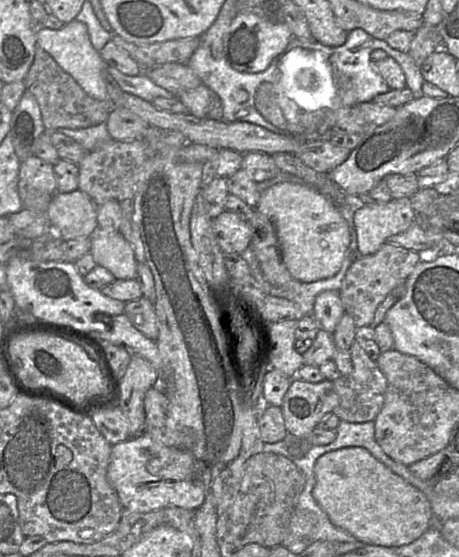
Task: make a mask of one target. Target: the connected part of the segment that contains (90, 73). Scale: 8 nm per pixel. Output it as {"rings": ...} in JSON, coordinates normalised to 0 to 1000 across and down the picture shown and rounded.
{"rings":[[[161,36],[124,54],[85,48],[78,56],[78,75],[81,83],[100,92],[142,129],[153,133],[196,174],[216,181],[235,178],[227,145],[233,115],[203,86],[185,41]]]}

